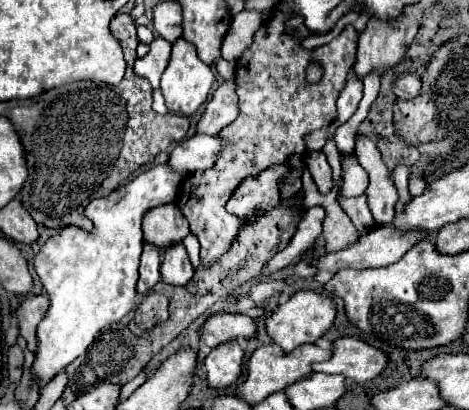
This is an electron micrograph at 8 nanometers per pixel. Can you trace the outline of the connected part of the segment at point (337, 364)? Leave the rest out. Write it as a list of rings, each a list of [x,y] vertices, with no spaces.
[[[338,338],[334,340],[332,356],[328,362],[314,362],[314,372],[326,372],[326,374],[342,374],[348,380],[354,382],[368,382],[374,380],[386,366],[388,358],[384,352],[372,348],[360,338]]]

